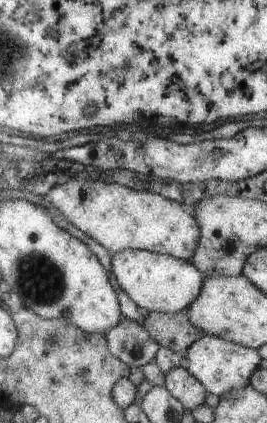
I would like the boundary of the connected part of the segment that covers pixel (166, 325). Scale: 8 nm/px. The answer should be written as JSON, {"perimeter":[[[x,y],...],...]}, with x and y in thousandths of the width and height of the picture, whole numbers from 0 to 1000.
{"perimeter":[[[704,728],[655,742],[558,738],[528,768],[596,818],[693,844],[708,816],[772,792],[712,764],[700,735]]]}

